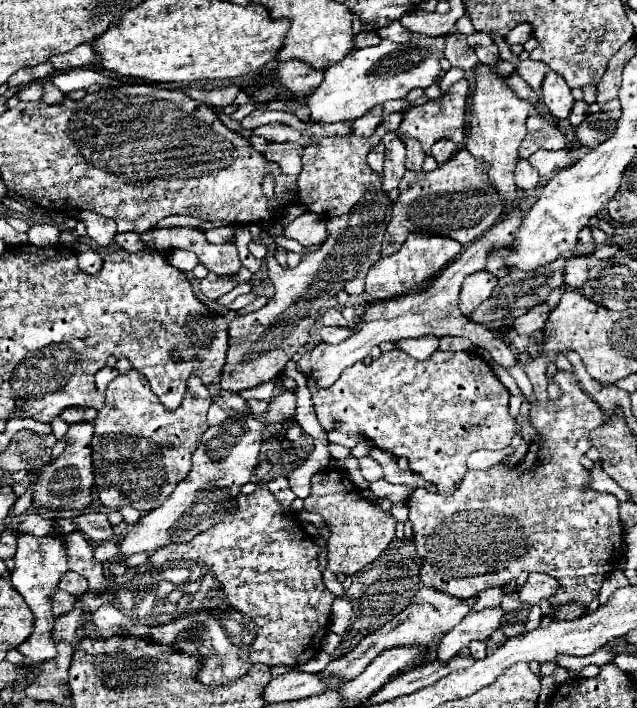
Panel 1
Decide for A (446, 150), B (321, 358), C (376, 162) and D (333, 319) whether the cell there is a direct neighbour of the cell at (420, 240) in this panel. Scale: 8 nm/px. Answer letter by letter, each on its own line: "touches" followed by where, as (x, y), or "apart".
A: apart
B: touches (423, 285)
C: apart
D: apart

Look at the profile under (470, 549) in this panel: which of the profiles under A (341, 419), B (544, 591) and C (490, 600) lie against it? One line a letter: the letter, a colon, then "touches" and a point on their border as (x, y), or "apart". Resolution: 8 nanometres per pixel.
A: touches (455, 489)
B: touches (549, 576)
C: touches (487, 588)

